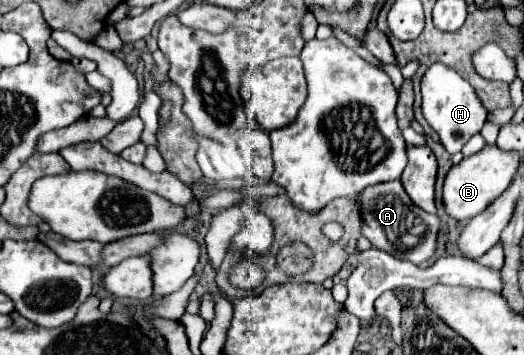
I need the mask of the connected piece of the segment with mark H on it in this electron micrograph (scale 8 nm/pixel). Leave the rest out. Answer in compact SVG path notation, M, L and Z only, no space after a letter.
M432 65L422 77L422 113L428 125L440 135L440 141L450 155L462 151L466 141L480 133L488 115L470 83L444 65Z

